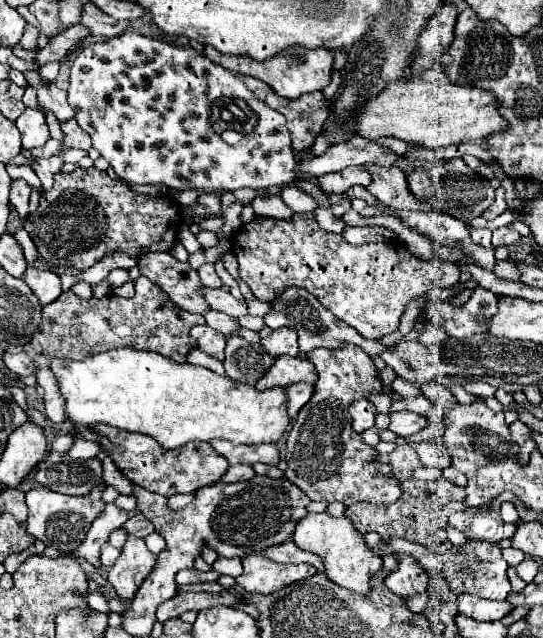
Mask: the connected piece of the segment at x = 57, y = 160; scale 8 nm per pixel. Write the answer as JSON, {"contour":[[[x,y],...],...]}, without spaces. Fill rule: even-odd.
{"contour":[[[61,153],[51,157],[51,159],[41,159],[37,163],[33,163],[33,171],[37,173],[37,177],[41,179],[43,187],[51,187],[53,185],[53,175],[63,167],[63,161],[61,161]]]}

